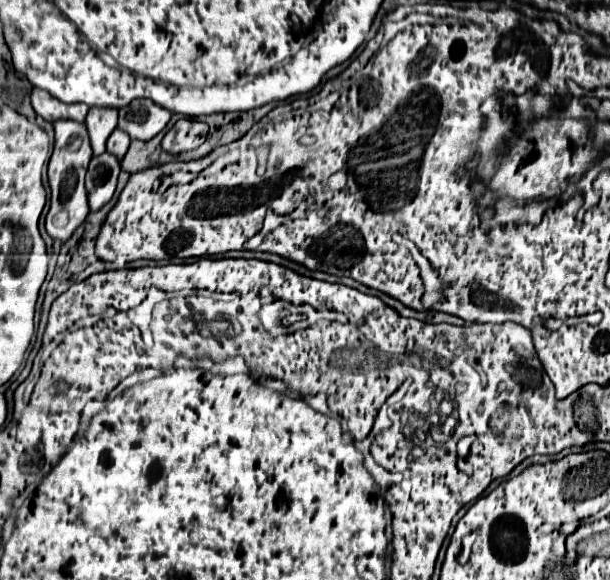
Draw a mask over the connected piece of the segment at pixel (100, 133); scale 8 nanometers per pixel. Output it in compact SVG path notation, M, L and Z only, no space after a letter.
M105 109L89 111L85 125L93 147L93 157L97 157L105 151L105 141L117 127L117 111L105 111Z

